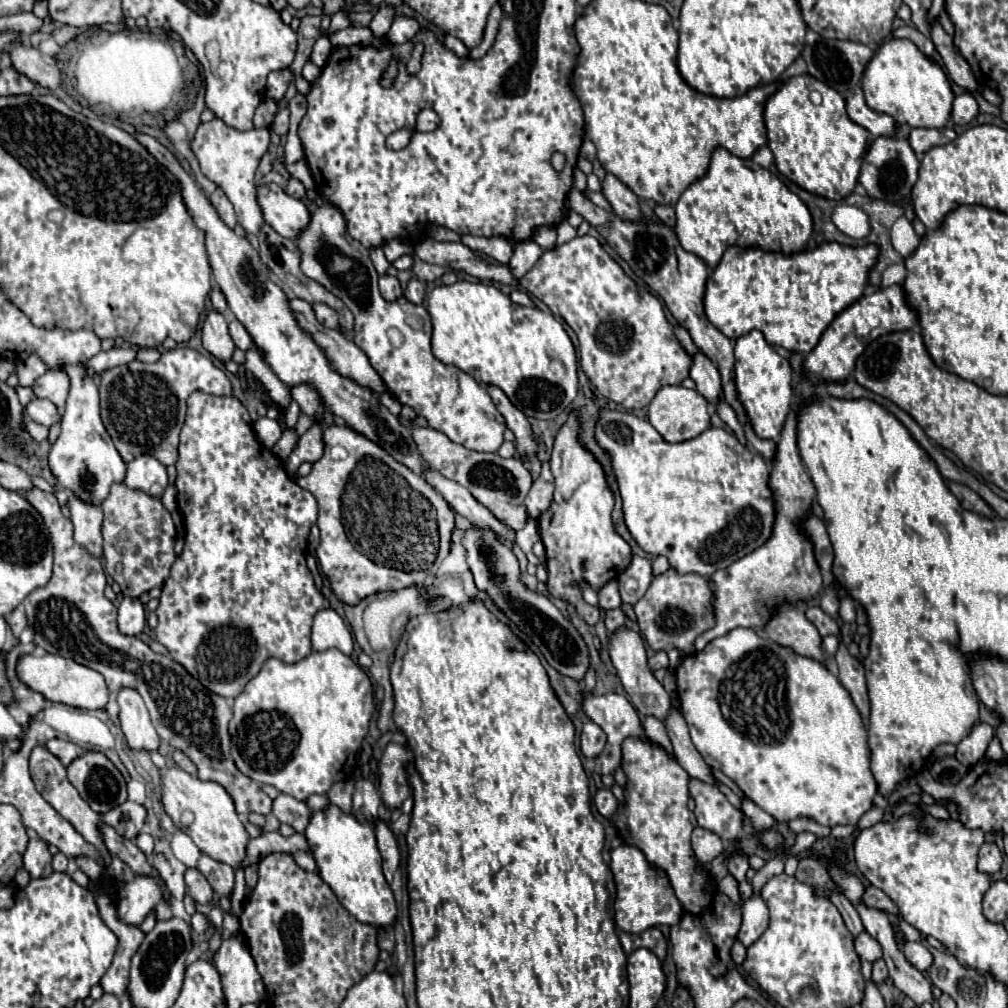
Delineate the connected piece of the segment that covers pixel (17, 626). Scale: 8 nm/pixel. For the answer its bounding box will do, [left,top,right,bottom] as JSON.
[7,605,27,637]

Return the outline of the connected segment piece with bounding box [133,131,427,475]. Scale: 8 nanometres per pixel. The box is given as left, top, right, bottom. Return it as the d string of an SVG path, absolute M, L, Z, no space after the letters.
M135 131L133 137L161 165L165 165L177 177L177 181L181 185L183 203L185 203L187 211L191 213L195 225L205 233L205 247L207 247L209 261L211 261L211 267L213 267L215 283L223 291L229 309L235 313L235 317L245 325L245 329L253 337L255 345L259 349L263 349L263 359L273 369L273 373L289 387L299 385L299 383L311 383L321 393L323 403L335 415L343 417L351 429L363 433L367 439L381 445L389 455L393 455L399 463L407 465L413 473L423 475L427 465L423 463L423 459L417 451L417 445L411 437L411 429L401 425L399 419L393 413L389 413L387 407L383 407L379 403L377 395L371 389L365 389L365 387L357 385L355 381L351 381L347 377L341 377L339 373L335 373L331 369L325 353L315 345L315 341L305 331L299 329L299 325L293 319L291 309L287 305L287 295L283 293L283 289L277 283L273 283L269 279L267 267L259 261L259 255L257 255L255 247L249 243L249 239L243 237L243 235L237 235L233 229L229 229L219 219L211 201L197 189L193 177L187 171L183 171L177 157L165 145L161 145L155 137L139 133L139 131Z

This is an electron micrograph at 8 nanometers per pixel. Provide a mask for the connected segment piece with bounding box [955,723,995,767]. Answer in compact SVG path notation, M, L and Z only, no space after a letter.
M977 723L973 727L973 731L957 745L957 753L955 757L965 765L965 767L973 767L977 761L981 761L985 757L987 745L993 739L995 731L991 725L987 723Z

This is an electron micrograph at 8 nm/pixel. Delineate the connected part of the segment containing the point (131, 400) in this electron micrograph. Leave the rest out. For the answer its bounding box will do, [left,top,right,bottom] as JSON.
[99,347,231,465]

